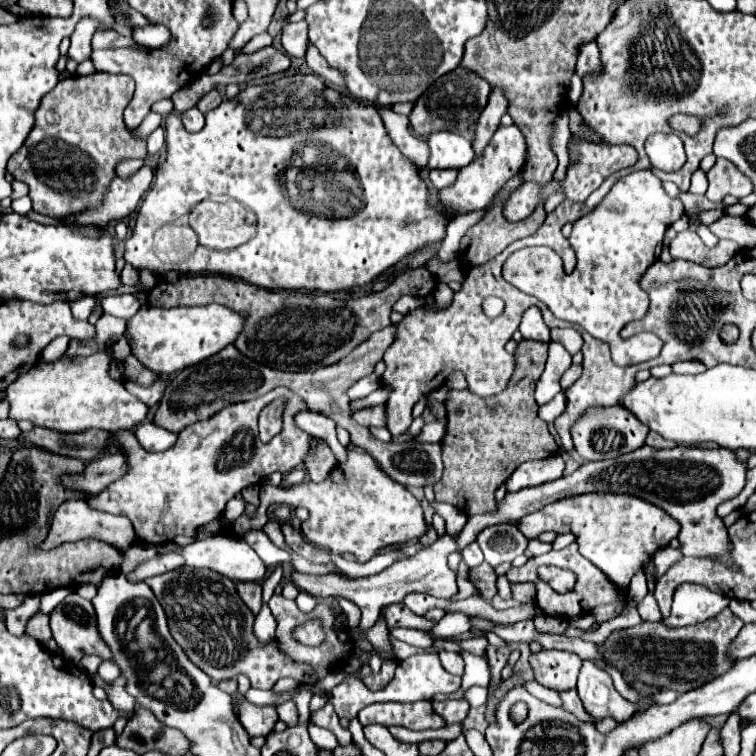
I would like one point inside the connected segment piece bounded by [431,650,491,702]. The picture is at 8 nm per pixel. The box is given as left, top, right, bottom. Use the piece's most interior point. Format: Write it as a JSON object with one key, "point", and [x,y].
{"point":[477,668]}

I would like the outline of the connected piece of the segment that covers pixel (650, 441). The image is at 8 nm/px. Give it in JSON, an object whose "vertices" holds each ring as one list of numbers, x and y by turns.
{"vertices":[[649,432,649,436,647,436,647,442,645,442,647,446,653,446,653,448,675,448,677,444,675,442,671,442,671,440,665,440,663,436,659,436,657,432]]}

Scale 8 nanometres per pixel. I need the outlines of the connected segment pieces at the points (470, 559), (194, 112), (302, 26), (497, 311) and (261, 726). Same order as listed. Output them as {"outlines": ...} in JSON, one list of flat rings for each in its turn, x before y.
{"outlines":[[[471,544,471,548,463,548,463,558,469,568,479,566,483,562,483,556,481,556,481,550,477,548,477,544]],[[191,108,191,110,183,112,181,116,183,116,183,124,185,124,187,132,199,132,205,126,205,118,199,112,199,108]],[[289,22,283,26,281,32,281,46,283,50,293,56,293,58,303,58,305,56,305,48,307,48,309,36,307,36,307,22]],[[487,296,487,302,483,304,485,316,497,318,497,316,503,314,503,310,505,310,505,302,503,302,501,298,497,298,497,296]],[[249,702,239,704,239,720,243,728,249,732,249,736,267,736,273,732,273,726,277,724,279,716,273,706,253,706]]]}

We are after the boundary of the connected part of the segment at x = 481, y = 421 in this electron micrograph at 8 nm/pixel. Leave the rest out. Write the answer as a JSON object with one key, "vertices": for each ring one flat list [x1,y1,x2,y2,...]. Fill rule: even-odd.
{"vertices":[[535,340,519,342,515,350,515,372,509,386,491,398,481,398,469,390,451,390,447,400,447,434,443,446,443,478,435,484,435,500,463,510,467,516,491,512,495,490,527,460,547,458,559,452,547,422,539,420,535,404,535,384,545,368,547,344]]}

